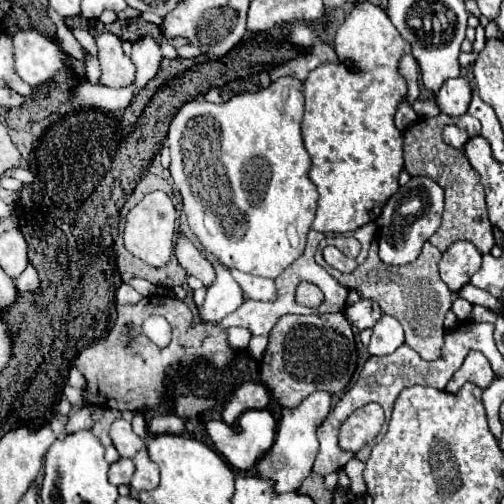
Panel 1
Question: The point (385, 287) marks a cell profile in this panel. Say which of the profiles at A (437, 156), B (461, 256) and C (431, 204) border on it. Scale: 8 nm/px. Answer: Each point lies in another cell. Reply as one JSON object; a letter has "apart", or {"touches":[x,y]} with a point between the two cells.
{"A":{"touches":[434,246]},"B":{"touches":[440,276]},"C":{"touches":[397,264]}}

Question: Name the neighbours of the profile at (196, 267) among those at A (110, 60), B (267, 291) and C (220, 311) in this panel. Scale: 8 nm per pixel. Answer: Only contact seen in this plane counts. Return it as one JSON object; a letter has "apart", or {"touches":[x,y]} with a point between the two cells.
{"A":"apart","B":"apart","C":{"touches":[214,273]}}

